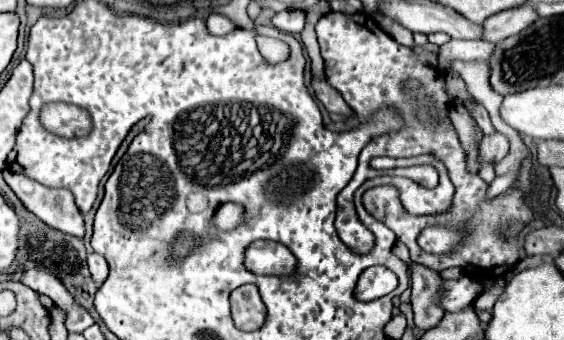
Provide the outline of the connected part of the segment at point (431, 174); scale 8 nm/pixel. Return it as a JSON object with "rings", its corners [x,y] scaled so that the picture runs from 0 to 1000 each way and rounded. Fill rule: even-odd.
{"rings":[[[730,488],[730,494],[699,494],[699,500],[681,500],[674,512],[702,512],[702,518],[720,518],[734,529],[738,541],[752,553],[770,553],[777,541],[777,506],[766,488]]]}

